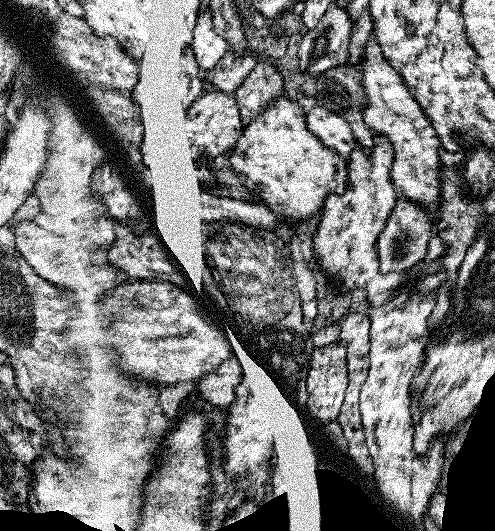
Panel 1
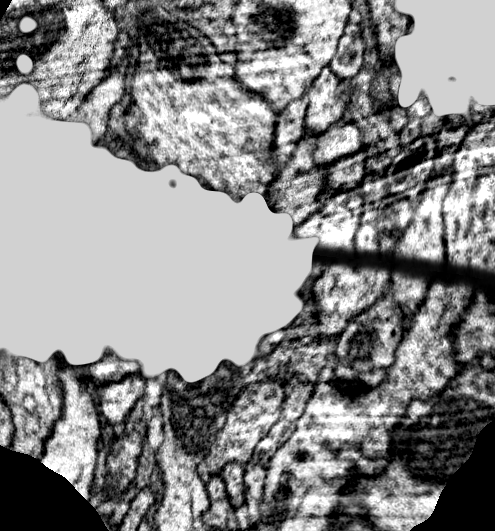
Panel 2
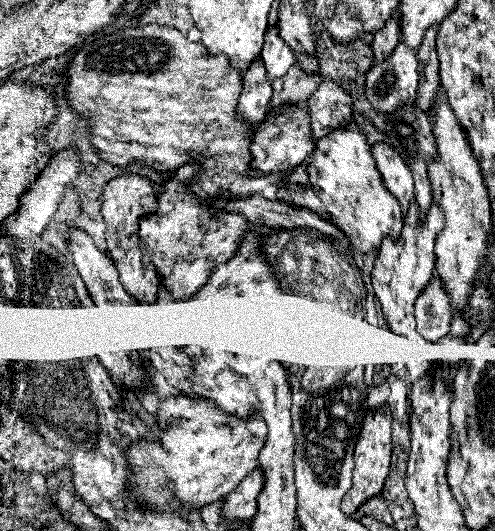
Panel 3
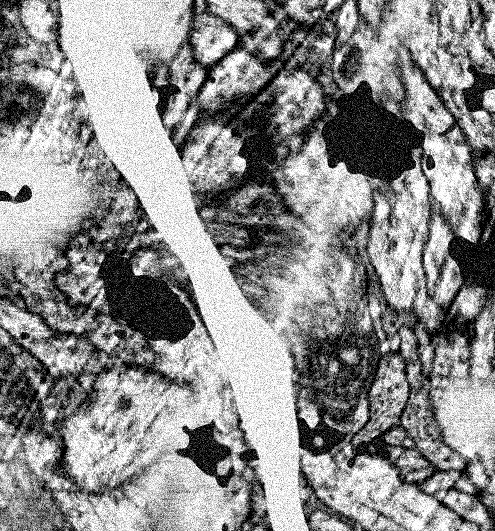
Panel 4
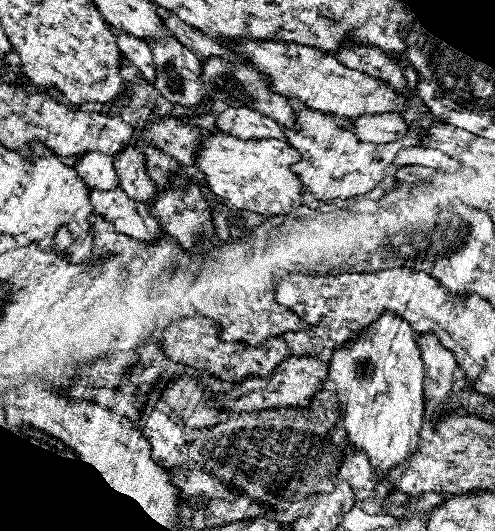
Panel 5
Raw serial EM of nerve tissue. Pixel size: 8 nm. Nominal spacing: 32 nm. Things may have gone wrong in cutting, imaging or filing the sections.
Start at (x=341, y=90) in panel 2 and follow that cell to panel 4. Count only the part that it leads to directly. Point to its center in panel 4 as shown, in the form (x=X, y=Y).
(x=212, y=39)

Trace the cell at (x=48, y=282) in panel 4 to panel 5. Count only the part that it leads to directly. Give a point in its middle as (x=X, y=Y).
(x=197, y=343)

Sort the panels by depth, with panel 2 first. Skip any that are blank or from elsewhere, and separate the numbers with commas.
2, 1, 3, 4, 5

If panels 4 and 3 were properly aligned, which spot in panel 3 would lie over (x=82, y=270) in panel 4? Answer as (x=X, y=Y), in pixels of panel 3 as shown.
(x=165, y=226)

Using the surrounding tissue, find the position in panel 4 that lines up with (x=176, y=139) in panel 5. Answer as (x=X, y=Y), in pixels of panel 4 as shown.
(x=303, y=108)

